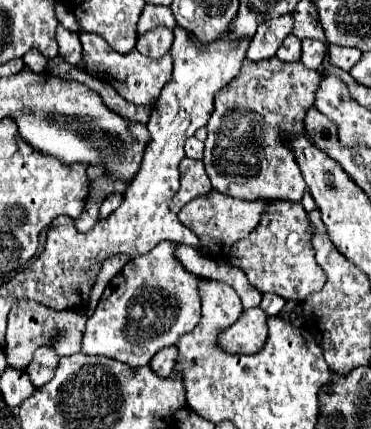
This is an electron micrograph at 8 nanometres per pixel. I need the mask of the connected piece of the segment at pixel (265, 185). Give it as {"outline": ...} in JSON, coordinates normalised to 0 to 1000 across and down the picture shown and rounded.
{"outline":[[[744,133],[712,142],[658,138],[647,170],[598,203],[577,226],[577,263],[555,287],[561,324],[550,329],[550,385],[555,403],[571,422],[571,436],[593,450],[647,459],[663,469],[685,469],[701,459],[728,464],[787,464],[809,469],[825,445],[825,427],[814,417],[809,389],[798,380],[792,352],[765,333],[760,315],[819,310],[819,273],[825,259],[846,245],[852,212],[863,203],[863,170],[846,161],[825,161],[803,147],[765,147]]]}

